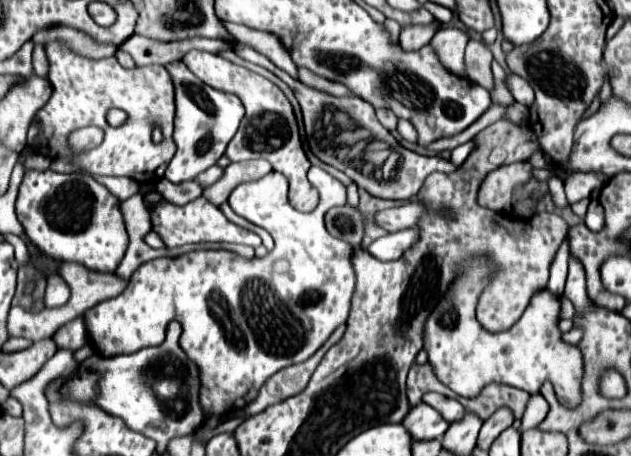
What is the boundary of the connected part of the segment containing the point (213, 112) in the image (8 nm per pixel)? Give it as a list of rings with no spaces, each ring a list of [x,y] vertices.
[[[182,61],[164,65],[174,83],[174,101],[176,101],[176,119],[174,119],[174,143],[178,151],[166,169],[166,179],[172,183],[182,183],[196,179],[202,171],[216,165],[224,155],[230,139],[236,135],[240,119],[244,117],[242,101],[232,95],[204,85]]]

